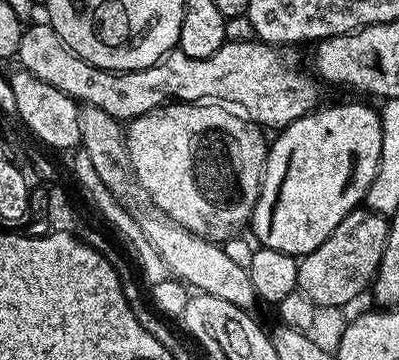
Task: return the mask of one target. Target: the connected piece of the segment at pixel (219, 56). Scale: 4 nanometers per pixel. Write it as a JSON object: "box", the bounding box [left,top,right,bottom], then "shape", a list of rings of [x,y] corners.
{"box":[16,24,320,128],"shape":[[[42,24],[27,25],[23,29],[16,62],[21,69],[44,80],[44,84],[52,84],[52,88],[60,88],[60,92],[79,103],[100,108],[108,112],[108,116],[119,120],[139,118],[167,100],[199,104],[207,100],[221,100],[235,107],[243,106],[238,108],[245,111],[251,122],[263,128],[281,128],[300,120],[320,106],[319,79],[313,73],[305,74],[290,50],[293,49],[279,48],[261,40],[227,41],[207,58],[184,56],[182,50],[175,48],[154,66],[115,72],[88,64],[88,60],[76,56],[76,52],[62,43],[50,25]]]}

